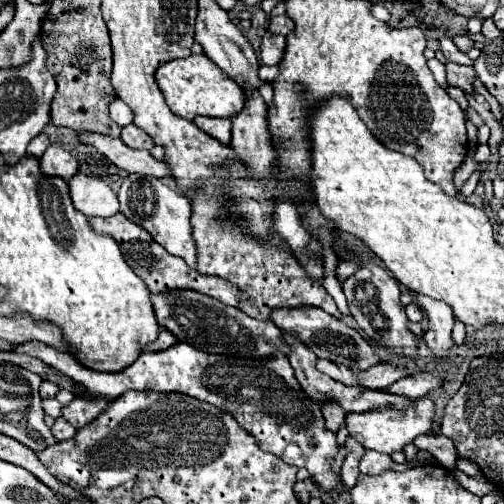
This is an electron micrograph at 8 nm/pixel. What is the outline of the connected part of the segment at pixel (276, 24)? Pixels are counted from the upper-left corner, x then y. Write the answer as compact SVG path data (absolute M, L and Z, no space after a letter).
M279 15L279 17L271 17L269 21L269 31L273 35L289 35L293 31L293 21L287 15Z

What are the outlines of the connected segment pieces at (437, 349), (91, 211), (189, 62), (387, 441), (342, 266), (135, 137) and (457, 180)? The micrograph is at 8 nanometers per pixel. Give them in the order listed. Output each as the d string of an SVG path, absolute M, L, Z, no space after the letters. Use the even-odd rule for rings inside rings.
M417 295L419 307L427 315L427 333L425 333L425 343L431 349L431 355L435 359L447 359L449 349L453 347L451 331L453 331L453 315L451 309L445 303L439 303L431 297Z
M77 173L71 181L67 181L67 185L69 185L73 207L83 215L111 217L119 211L117 195L111 191L111 187L105 181Z
M189 55L185 59L173 59L165 65L161 65L157 69L155 77L157 77L159 89L165 95L169 109L177 117L183 117L189 121L193 121L197 115L235 117L245 105L243 89L229 75L219 71L219 67L215 63L211 63L211 59L207 59L207 55Z
M421 397L413 403L407 411L395 411L395 409L383 409L383 411L369 411L369 413L351 413L345 419L345 427L349 435L361 443L365 449L375 449L381 453L395 453L401 451L407 443L413 443L417 435L429 433L435 419L435 403L427 397Z
M340 260L336 268L337 280L345 281L347 277L353 275L359 269L359 265L351 262L351 260Z
M133 123L121 127L119 139L121 139L127 147L131 147L131 149L147 149L147 151L149 151L149 149L153 147L153 139L151 139L145 131L141 131L139 127L135 127Z
M466 157L454 174L454 184L457 192L475 171L483 171L488 167L488 163L476 163L472 158Z

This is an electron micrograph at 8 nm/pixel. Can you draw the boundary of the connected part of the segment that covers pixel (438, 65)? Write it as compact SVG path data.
M434 57L427 61L427 65L433 73L433 76L437 83L444 89L447 89L448 84L446 80L446 71L444 64L442 64L438 59Z

